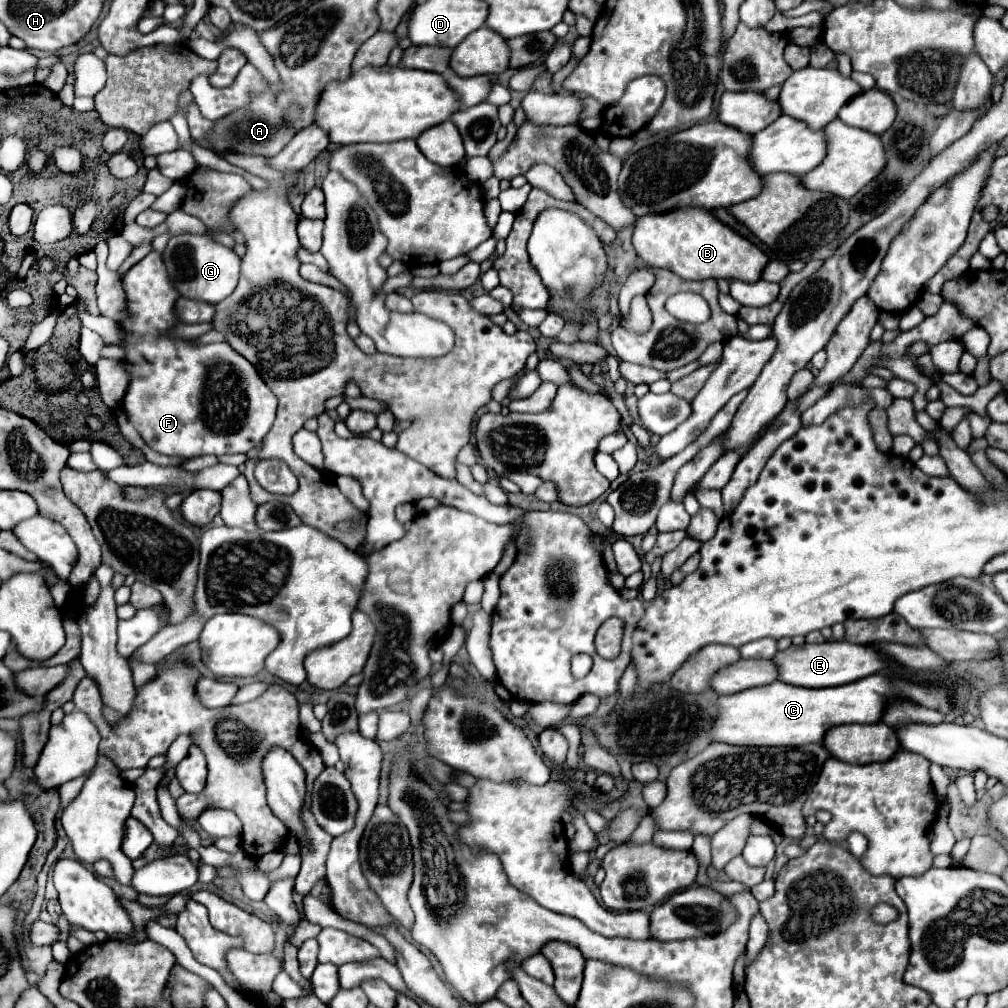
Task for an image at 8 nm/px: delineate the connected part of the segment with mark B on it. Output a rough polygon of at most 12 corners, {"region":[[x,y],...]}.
{"region":[[704,208],[646,214],[634,250],[684,280],[758,282],[770,258]]}

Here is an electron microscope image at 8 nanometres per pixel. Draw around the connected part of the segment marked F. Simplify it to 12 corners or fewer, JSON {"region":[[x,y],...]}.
{"region":[[158,252],[124,274],[122,406],[156,452],[256,448],[276,396],[226,342],[166,336]]}

